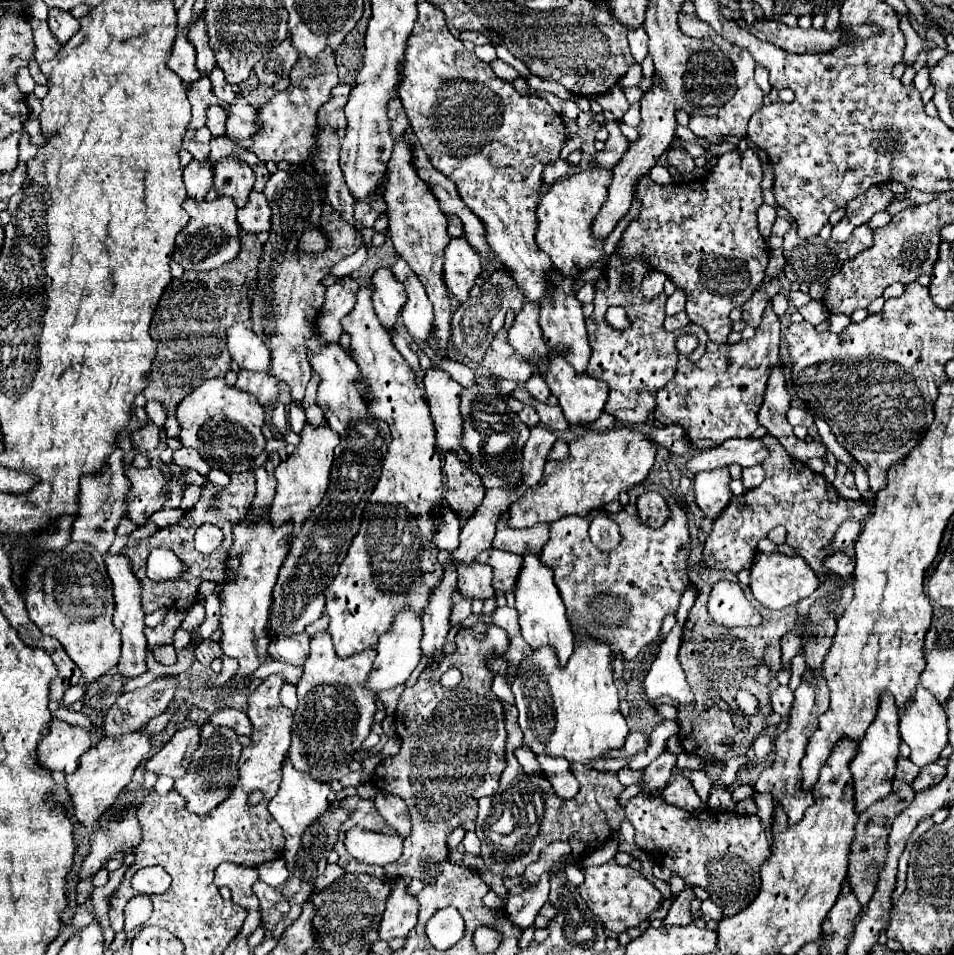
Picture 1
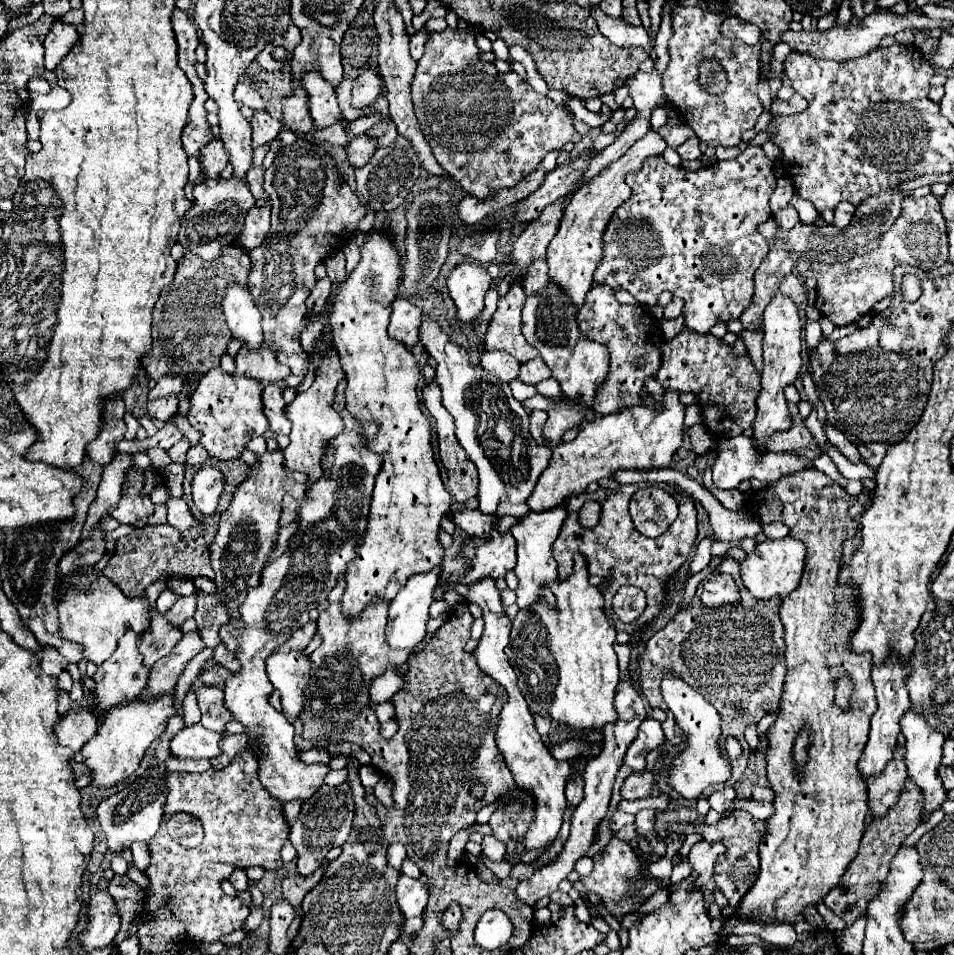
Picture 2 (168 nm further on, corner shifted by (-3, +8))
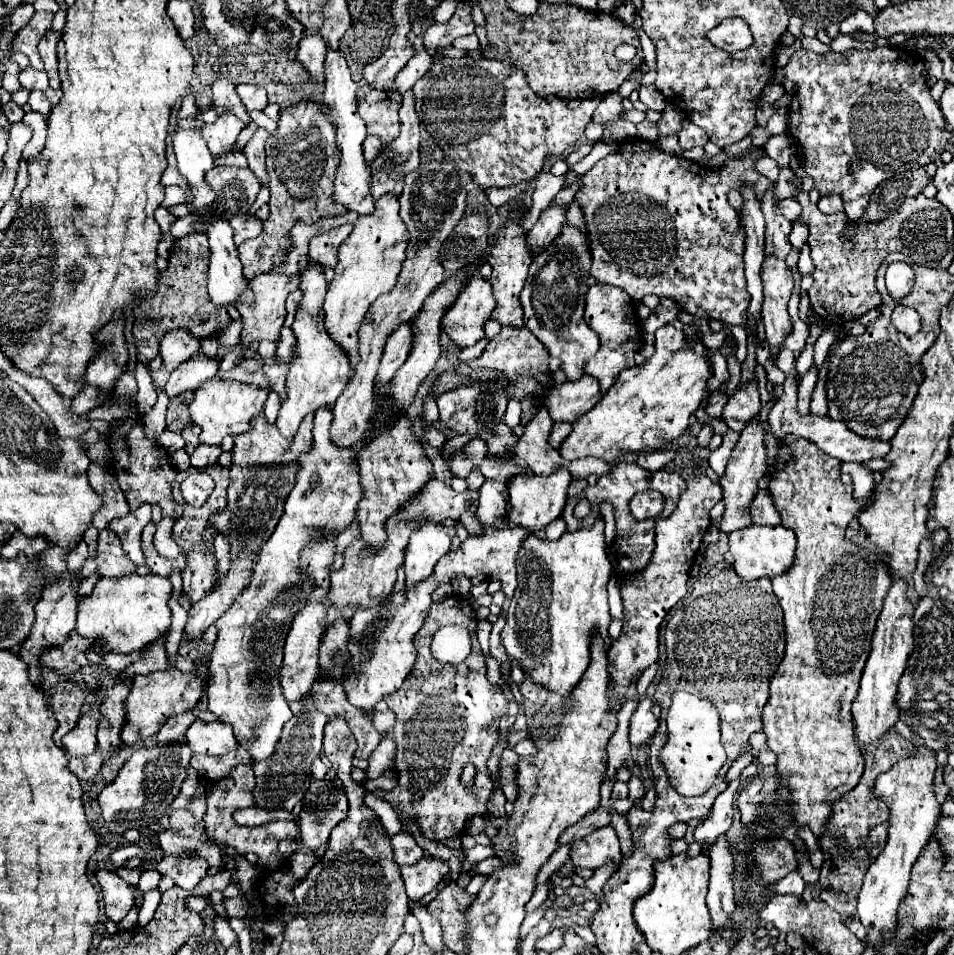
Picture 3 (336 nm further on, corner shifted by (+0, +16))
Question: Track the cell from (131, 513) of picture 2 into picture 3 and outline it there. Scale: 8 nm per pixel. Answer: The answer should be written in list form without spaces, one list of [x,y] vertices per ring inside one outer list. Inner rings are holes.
[[[141,504],[137,510],[129,512],[125,518],[115,518],[109,524],[109,530],[113,530],[121,538],[129,560],[133,560],[137,566],[147,566],[145,556],[141,552],[141,532],[149,520],[151,520],[151,506]]]

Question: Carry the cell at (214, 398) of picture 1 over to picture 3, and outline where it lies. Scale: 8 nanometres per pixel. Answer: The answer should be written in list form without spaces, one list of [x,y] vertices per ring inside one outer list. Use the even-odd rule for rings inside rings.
[[[213,376],[211,380],[203,382],[195,390],[195,398],[189,404],[191,420],[201,426],[199,440],[203,444],[217,444],[219,446],[225,436],[237,436],[237,434],[247,432],[251,428],[251,420],[263,412],[267,394],[269,392],[265,388],[259,388],[257,384],[223,380],[219,376]]]

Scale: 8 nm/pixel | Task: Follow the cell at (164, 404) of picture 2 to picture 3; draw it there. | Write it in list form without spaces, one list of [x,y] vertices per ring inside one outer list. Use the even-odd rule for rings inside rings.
[[[197,352],[193,358],[189,358],[185,364],[171,372],[165,384],[165,394],[169,396],[169,400],[173,400],[185,392],[195,392],[205,380],[217,374],[217,368],[219,368],[217,358],[209,358]]]

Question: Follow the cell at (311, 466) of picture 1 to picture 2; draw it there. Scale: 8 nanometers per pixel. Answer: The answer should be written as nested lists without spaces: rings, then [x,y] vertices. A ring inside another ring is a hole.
[[[332,342],[324,344],[324,352],[322,352],[322,362],[318,366],[316,372],[316,380],[314,384],[300,392],[292,404],[286,406],[286,416],[292,422],[292,432],[290,432],[290,444],[284,450],[284,458],[286,458],[286,468],[288,470],[302,470],[310,474],[308,486],[314,484],[320,478],[320,460],[326,452],[326,444],[338,436],[344,430],[344,422],[340,418],[340,414],[336,414],[336,410],[332,408],[332,400],[334,400],[334,392],[340,380],[344,380],[344,372],[340,366],[340,360],[332,348]]]

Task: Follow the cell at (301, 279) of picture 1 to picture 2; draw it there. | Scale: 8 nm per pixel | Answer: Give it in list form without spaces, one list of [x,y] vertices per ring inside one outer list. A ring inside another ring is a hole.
[[[298,138],[294,144],[282,146],[274,158],[274,164],[264,174],[264,190],[272,200],[272,226],[266,240],[248,252],[252,266],[248,272],[248,288],[254,296],[256,306],[262,312],[262,330],[264,340],[276,350],[278,360],[286,364],[292,374],[304,376],[308,370],[308,358],[300,348],[300,332],[306,326],[306,298],[310,296],[316,278],[314,268],[320,264],[324,256],[330,254],[330,242],[340,238],[340,232],[346,228],[346,234],[356,232],[358,222],[366,214],[366,204],[360,196],[342,180],[336,170],[336,164],[330,156],[326,144],[314,144],[306,138]]]

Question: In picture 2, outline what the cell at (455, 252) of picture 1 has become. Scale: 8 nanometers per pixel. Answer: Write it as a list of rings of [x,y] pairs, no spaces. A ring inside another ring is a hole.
[[[462,264],[454,268],[454,272],[448,276],[448,290],[458,308],[456,318],[460,324],[472,324],[472,320],[482,312],[484,296],[490,284],[492,278],[486,268],[476,264]]]

